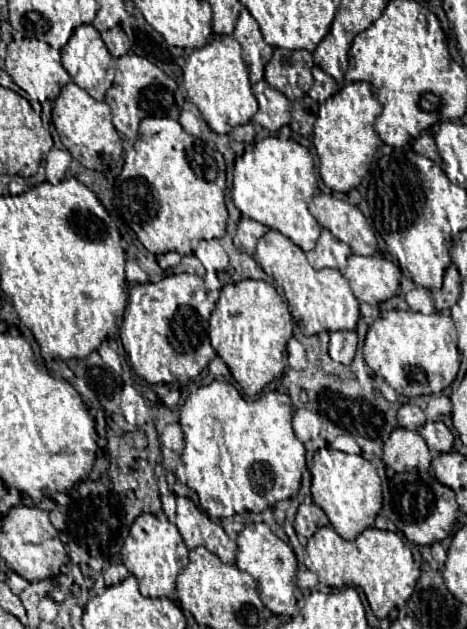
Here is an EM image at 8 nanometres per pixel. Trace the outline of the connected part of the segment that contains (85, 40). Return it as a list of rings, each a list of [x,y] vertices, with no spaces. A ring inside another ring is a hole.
[[[86,24],[86,26],[78,26],[78,30],[74,30],[74,34],[70,36],[68,44],[62,48],[62,66],[68,70],[70,78],[80,88],[84,88],[92,98],[104,100],[104,94],[114,80],[116,58],[112,58],[110,52],[106,50],[106,44],[102,42],[100,32],[92,24]]]

